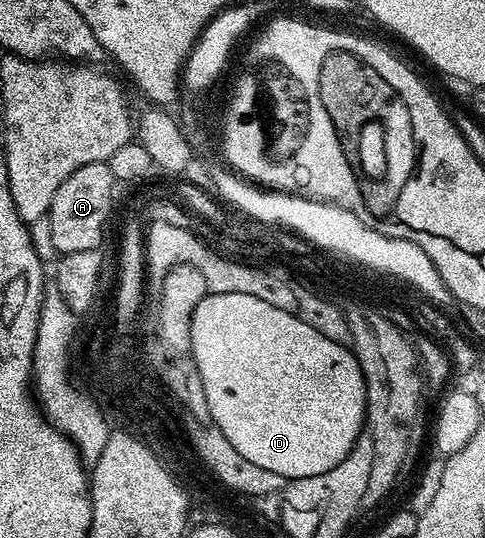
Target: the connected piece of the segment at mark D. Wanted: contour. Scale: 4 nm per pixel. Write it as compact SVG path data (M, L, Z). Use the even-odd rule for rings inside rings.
M211 293L205 294L205 299L191 308L192 321L192 348L190 356L197 365L201 381L205 385L206 405L210 407L211 422L254 465L261 467L269 476L281 475L284 481L298 478L310 478L315 474L326 473L342 461L353 446L356 439L366 427L365 415L367 413L367 385L364 383L363 371L360 362L354 353L343 343L324 337L306 321L300 320L296 313L285 311L283 306L258 301L258 297L246 297L246 293Z

